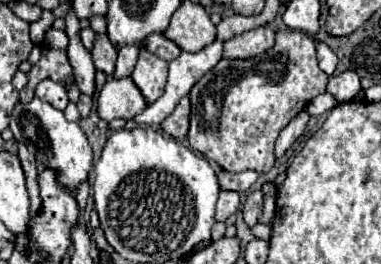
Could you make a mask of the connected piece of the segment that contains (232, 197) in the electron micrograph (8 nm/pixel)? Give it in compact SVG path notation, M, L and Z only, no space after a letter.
M222 190L220 192L220 198L218 198L216 203L216 221L226 221L228 217L234 214L240 207L240 194L238 192L226 192Z

